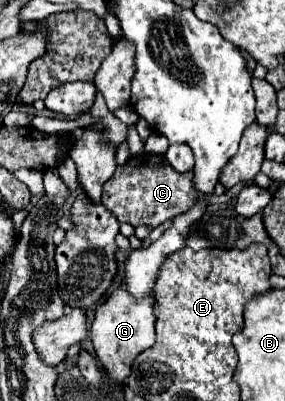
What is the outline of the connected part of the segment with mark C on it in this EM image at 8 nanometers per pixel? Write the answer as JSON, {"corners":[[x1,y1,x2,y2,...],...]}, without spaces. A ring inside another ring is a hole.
{"corners":[[159,155,159,167,123,167,117,169,115,175,105,183,101,203,121,221,137,225,149,225,157,227,165,219,171,219,175,215,181,215,183,211,189,211,199,199,199,193,193,183,193,171,177,173,163,155]]}

